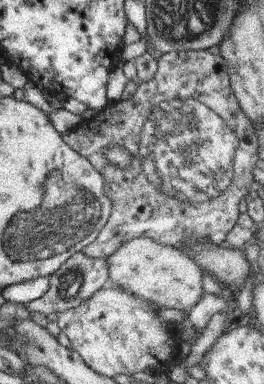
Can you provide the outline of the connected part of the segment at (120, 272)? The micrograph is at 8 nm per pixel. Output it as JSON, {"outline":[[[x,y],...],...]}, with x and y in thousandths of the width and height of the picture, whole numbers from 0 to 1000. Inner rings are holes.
{"outline":[[[523,617],[451,635],[402,672],[409,737],[451,745],[477,763],[587,792],[595,805],[693,805],[716,813],[769,755],[765,706],[686,651],[621,641],[553,617]]]}

